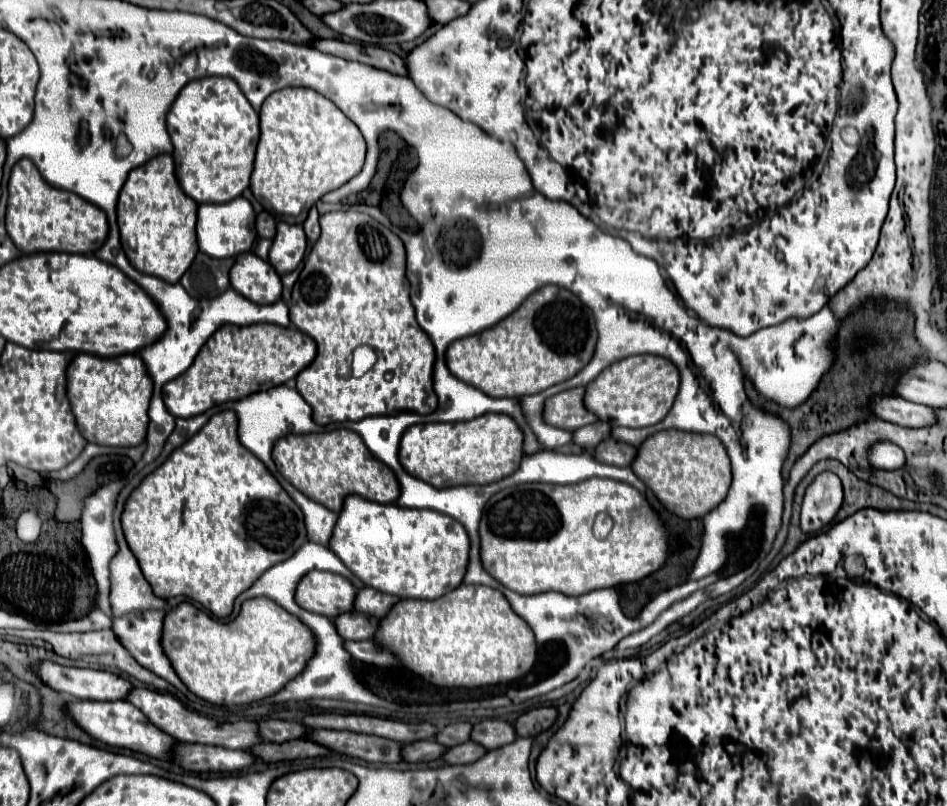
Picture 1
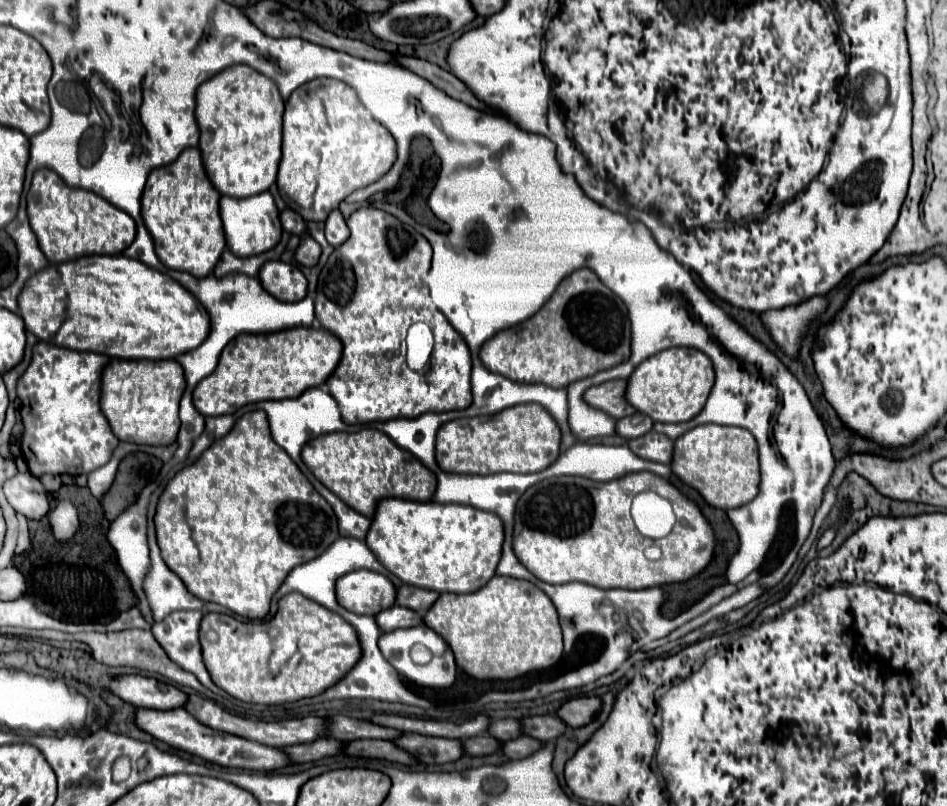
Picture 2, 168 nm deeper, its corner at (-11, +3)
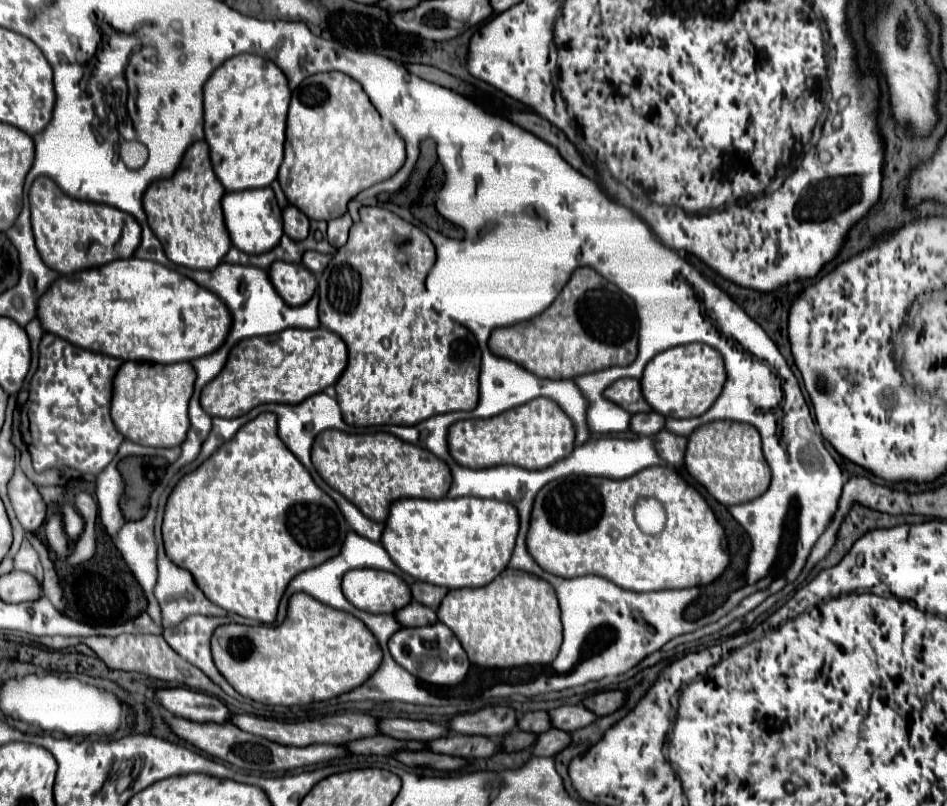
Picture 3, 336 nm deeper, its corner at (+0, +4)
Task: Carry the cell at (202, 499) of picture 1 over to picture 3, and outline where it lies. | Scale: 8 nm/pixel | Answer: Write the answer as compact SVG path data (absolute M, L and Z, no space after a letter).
M261 413L245 423L233 439L223 443L195 471L179 479L167 499L161 533L167 557L193 575L195 585L211 603L227 613L273 623L287 583L307 567L315 567L337 555L349 529L335 501L315 485L309 471L279 441L275 415Z

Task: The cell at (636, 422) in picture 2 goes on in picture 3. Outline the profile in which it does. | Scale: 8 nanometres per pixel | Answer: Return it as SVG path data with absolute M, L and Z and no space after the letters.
M655 411L637 413L637 415L631 415L629 429L637 435L655 435L663 429L663 423L665 423L665 419L659 417Z

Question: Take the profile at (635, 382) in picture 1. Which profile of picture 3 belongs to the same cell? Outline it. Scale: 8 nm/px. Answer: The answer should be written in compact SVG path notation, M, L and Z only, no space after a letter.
M691 343L657 353L643 371L641 387L643 387L643 399L651 405L653 411L657 411L663 417L685 419L703 415L721 393L723 381L725 381L725 369L721 355L707 345Z

